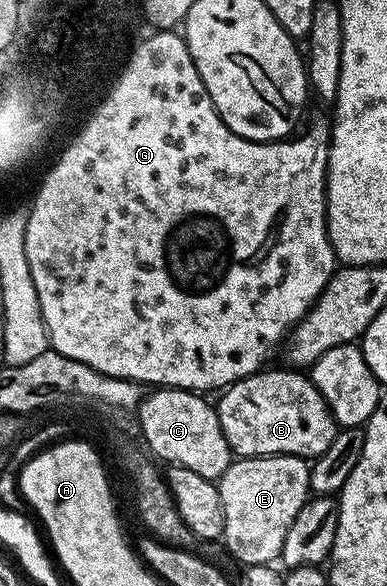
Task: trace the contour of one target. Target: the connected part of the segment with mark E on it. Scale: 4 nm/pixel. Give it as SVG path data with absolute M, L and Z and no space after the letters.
M248 456L235 459L228 466L228 470L224 470L222 477L216 481L219 490L219 500L222 503L223 510L223 532L221 534L221 539L224 541L224 546L235 561L239 560L242 566L249 566L251 564L273 565L275 561L281 557L284 538L288 538L288 530L292 526L292 522L296 522L296 514L300 514L300 510L306 505L306 501L311 495L310 470L311 465L300 456Z

